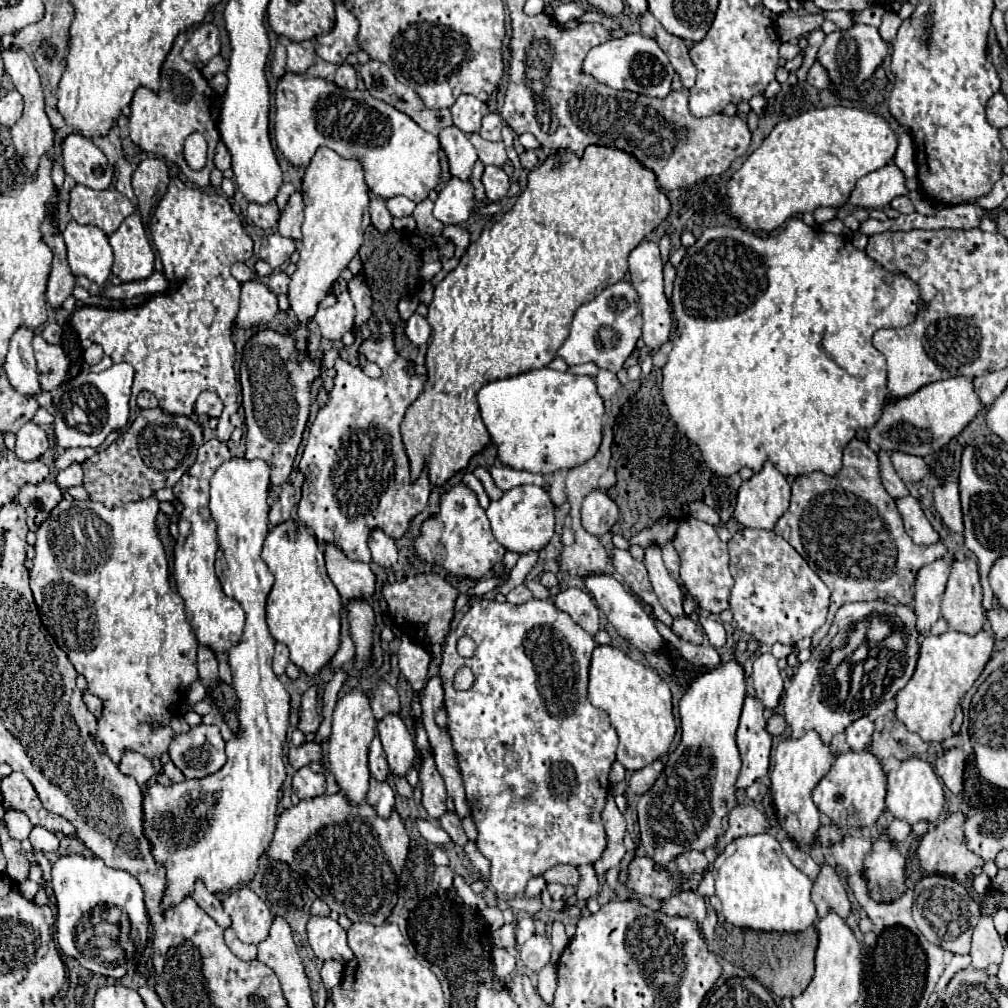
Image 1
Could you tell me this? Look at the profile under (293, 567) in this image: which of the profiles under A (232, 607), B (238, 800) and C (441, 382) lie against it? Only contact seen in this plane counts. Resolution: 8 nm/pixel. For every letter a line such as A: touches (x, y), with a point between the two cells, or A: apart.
A: apart
B: touches (270, 589)
C: apart

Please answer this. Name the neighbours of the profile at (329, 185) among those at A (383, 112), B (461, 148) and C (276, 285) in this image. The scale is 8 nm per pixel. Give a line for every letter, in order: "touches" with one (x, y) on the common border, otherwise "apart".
A: touches (344, 158)
B: apart
C: touches (289, 285)

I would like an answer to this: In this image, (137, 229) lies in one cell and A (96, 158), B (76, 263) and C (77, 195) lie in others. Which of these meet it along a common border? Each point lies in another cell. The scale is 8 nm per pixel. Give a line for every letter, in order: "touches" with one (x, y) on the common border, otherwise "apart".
A: apart
B: touches (112, 254)
C: touches (122, 222)

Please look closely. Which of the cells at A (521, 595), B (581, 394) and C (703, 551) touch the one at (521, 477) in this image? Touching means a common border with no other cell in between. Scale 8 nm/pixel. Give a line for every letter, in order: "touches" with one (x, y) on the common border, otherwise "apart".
A: apart
B: touches (526, 470)
C: apart

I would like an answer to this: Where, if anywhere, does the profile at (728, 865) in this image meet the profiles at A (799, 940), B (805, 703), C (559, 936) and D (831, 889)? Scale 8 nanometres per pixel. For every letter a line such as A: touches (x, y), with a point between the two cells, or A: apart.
A: touches (765, 930)
B: apart
C: apart
D: touches (812, 899)

